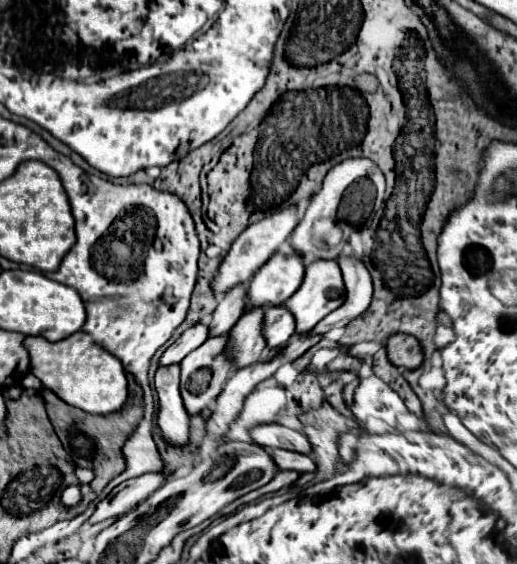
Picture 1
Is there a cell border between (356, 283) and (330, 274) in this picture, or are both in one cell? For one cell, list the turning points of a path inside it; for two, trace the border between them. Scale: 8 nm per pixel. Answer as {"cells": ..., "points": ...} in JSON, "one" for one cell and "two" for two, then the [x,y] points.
{"cells":"two","points":[[310,334],[325,317],[333,314],[339,307],[345,304],[347,288],[345,287],[344,273],[338,260]]}

